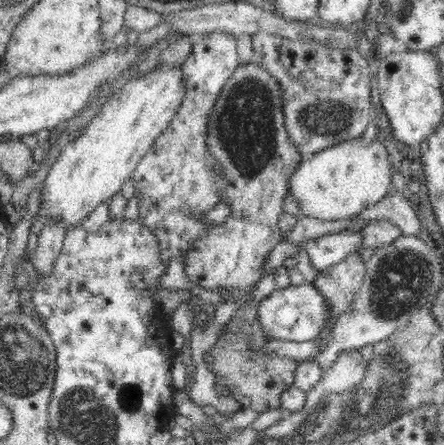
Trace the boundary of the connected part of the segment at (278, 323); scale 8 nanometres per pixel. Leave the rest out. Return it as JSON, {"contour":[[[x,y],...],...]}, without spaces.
{"contour":[[[310,284],[276,288],[267,298],[260,300],[256,319],[263,329],[266,338],[273,340],[291,340],[295,342],[314,340],[325,328],[330,317],[330,308],[326,305],[323,295]]]}

